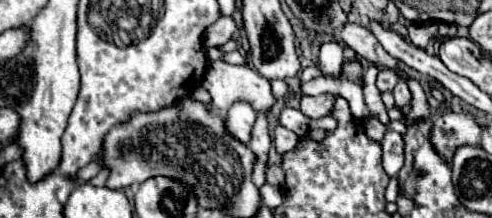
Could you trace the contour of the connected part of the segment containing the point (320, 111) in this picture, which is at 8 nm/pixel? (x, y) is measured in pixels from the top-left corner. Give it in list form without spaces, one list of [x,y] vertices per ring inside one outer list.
[[[324,93],[318,97],[302,95],[300,111],[304,115],[308,115],[310,119],[322,119],[334,111],[334,103],[336,103],[336,95],[332,95],[332,93]]]

